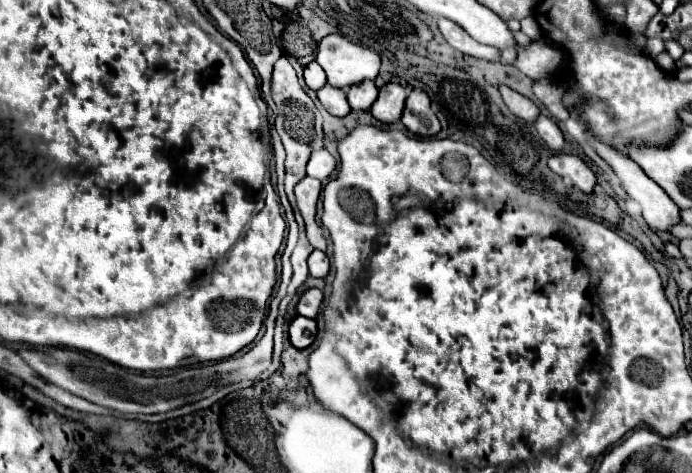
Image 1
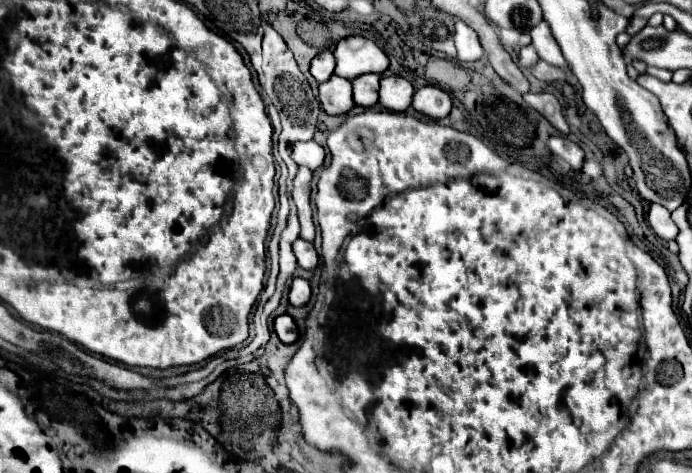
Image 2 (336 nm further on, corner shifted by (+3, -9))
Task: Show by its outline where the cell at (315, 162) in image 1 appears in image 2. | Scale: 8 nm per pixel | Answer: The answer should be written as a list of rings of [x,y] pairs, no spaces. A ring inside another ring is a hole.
[[[314,140],[296,142],[292,146],[292,160],[298,166],[308,166],[310,170],[316,170],[324,162],[324,148],[320,144],[316,144]]]

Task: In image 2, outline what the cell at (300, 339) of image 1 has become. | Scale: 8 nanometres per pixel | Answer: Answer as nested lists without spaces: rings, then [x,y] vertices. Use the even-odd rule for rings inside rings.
[[[288,314],[276,316],[276,320],[274,320],[274,330],[276,330],[278,338],[280,338],[284,344],[292,344],[292,342],[298,340],[296,324],[294,324],[294,320],[292,320]]]

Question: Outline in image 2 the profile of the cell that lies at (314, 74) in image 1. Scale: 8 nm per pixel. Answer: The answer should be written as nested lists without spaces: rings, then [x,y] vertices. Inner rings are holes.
[[[324,50],[320,54],[314,56],[312,60],[312,66],[310,66],[310,74],[318,80],[318,82],[326,82],[332,74],[334,74],[334,66],[336,66],[336,60],[334,60],[334,54]]]

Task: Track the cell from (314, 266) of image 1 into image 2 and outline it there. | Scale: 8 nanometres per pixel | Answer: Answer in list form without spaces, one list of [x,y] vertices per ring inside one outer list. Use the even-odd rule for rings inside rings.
[[[298,238],[294,242],[294,254],[298,258],[298,266],[302,266],[304,270],[314,270],[318,266],[318,252],[312,242]]]

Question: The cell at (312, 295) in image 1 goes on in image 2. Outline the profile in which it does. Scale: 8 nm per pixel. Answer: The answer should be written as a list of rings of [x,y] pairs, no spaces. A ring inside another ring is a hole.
[[[294,278],[288,298],[290,298],[292,306],[304,306],[310,300],[310,284],[308,284],[308,280]]]

